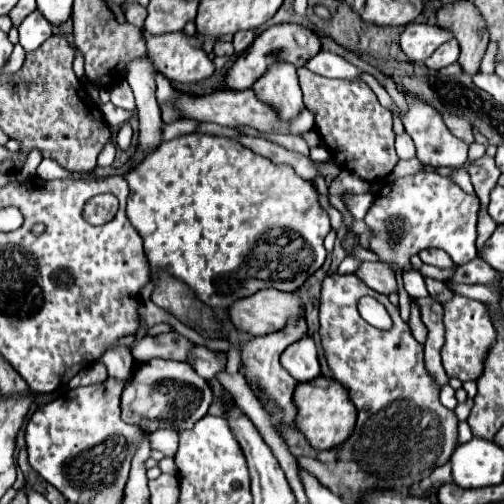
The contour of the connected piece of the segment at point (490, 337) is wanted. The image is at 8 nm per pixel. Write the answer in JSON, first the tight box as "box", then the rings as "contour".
{"box":[441,293,497,381],"contour":[[[455,293],[451,301],[443,303],[443,325],[445,325],[445,345],[441,349],[441,359],[445,373],[461,381],[477,381],[477,377],[483,375],[489,349],[497,341],[497,331],[493,327],[487,307],[475,299]]]}

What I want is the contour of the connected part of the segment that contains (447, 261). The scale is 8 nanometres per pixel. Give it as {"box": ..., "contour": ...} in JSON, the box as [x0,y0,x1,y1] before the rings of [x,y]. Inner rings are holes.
{"box":[419,249,455,269],"contour":[[[425,249],[425,251],[419,253],[419,257],[421,257],[423,263],[435,265],[439,269],[451,269],[451,267],[455,267],[453,259],[445,251],[441,251],[441,249]]]}

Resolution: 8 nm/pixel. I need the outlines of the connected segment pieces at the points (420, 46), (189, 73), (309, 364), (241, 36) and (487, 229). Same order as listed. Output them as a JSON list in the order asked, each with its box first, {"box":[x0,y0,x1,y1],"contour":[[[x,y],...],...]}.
[{"box":[399,23,453,61],"contour":[[[409,23],[399,39],[403,53],[411,61],[425,61],[439,45],[449,41],[453,35],[443,31],[441,27],[433,27],[427,23]]]},{"box":[143,31,215,83],"contour":[[[143,31],[147,53],[157,63],[157,71],[175,83],[199,83],[215,73],[207,53],[201,49],[203,37],[187,37],[183,31],[151,35]]]},{"box":[281,335,319,381],"contour":[[[305,335],[301,341],[289,345],[281,355],[281,365],[295,377],[295,381],[311,381],[319,377],[319,351],[313,337]]]},{"box":[233,31,255,53],"contour":[[[237,31],[237,33],[233,35],[235,51],[237,51],[237,53],[245,51],[245,49],[253,43],[253,39],[255,39],[255,33],[253,33],[253,31]]]},{"box":[477,211,497,251],"contour":[[[479,211],[479,223],[477,223],[477,231],[479,231],[479,237],[477,237],[477,251],[481,251],[485,247],[485,243],[489,241],[489,237],[493,235],[497,223],[487,215],[487,211]]]}]

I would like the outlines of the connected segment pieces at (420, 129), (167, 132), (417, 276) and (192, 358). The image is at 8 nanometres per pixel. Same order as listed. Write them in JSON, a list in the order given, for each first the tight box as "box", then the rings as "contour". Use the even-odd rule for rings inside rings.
[{"box":[395,97,469,167],"contour":[[[407,97],[407,111],[403,113],[399,107],[395,107],[401,123],[405,125],[405,131],[411,135],[415,147],[417,147],[417,159],[423,163],[423,165],[431,165],[431,167],[441,167],[441,165],[447,165],[447,167],[459,167],[463,163],[467,163],[467,149],[469,149],[469,143],[465,143],[463,139],[455,137],[443,117],[427,103],[423,101],[413,101],[413,97]]]},{"box":[161,119,197,141],"contour":[[[177,119],[173,123],[165,123],[161,133],[163,133],[163,141],[169,141],[169,139],[175,139],[175,137],[193,133],[195,129],[197,129],[197,121],[193,121],[193,119]]]},{"box":[403,269,429,299],"contour":[[[411,269],[409,273],[403,273],[403,277],[405,277],[405,289],[411,295],[411,299],[423,299],[429,295],[425,287],[425,277],[419,271]]]},{"box":[189,345,227,379],"contour":[[[197,345],[189,355],[189,363],[193,365],[193,369],[197,369],[201,377],[213,379],[219,371],[225,369],[227,355],[223,351],[211,351],[205,345]]]}]

